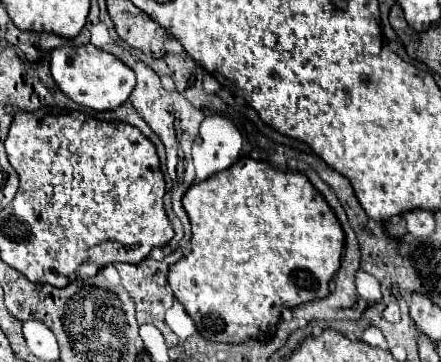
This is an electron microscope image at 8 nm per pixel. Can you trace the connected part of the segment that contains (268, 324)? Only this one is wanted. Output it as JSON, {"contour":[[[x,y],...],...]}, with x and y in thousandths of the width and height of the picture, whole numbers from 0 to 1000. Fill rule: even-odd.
{"contour":[[[546,434],[524,467],[438,506],[415,539],[415,572],[433,610],[433,704],[388,732],[383,787],[442,887],[447,920],[465,936],[551,948],[565,931],[583,931],[601,942],[619,925],[646,848],[746,809],[746,776],[769,743],[782,655],[760,588],[687,478],[633,472],[596,445]]]}

